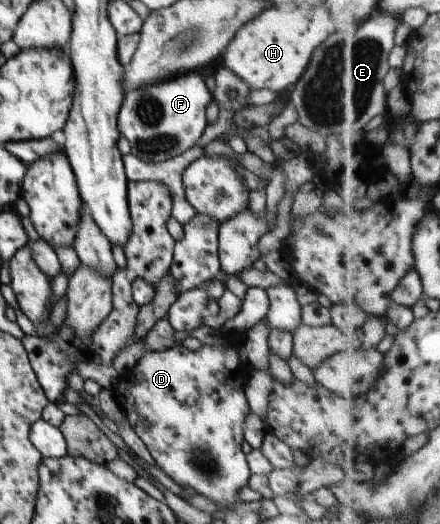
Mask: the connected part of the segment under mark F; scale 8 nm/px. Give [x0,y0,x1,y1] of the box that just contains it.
[118,71,214,162]

